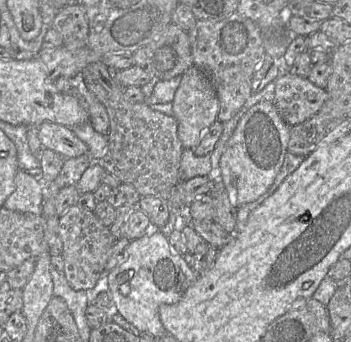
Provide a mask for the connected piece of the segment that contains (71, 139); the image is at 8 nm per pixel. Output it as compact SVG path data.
M44 122L38 127L38 137L43 148L53 150L64 158L88 154L88 146L76 136L70 127Z

